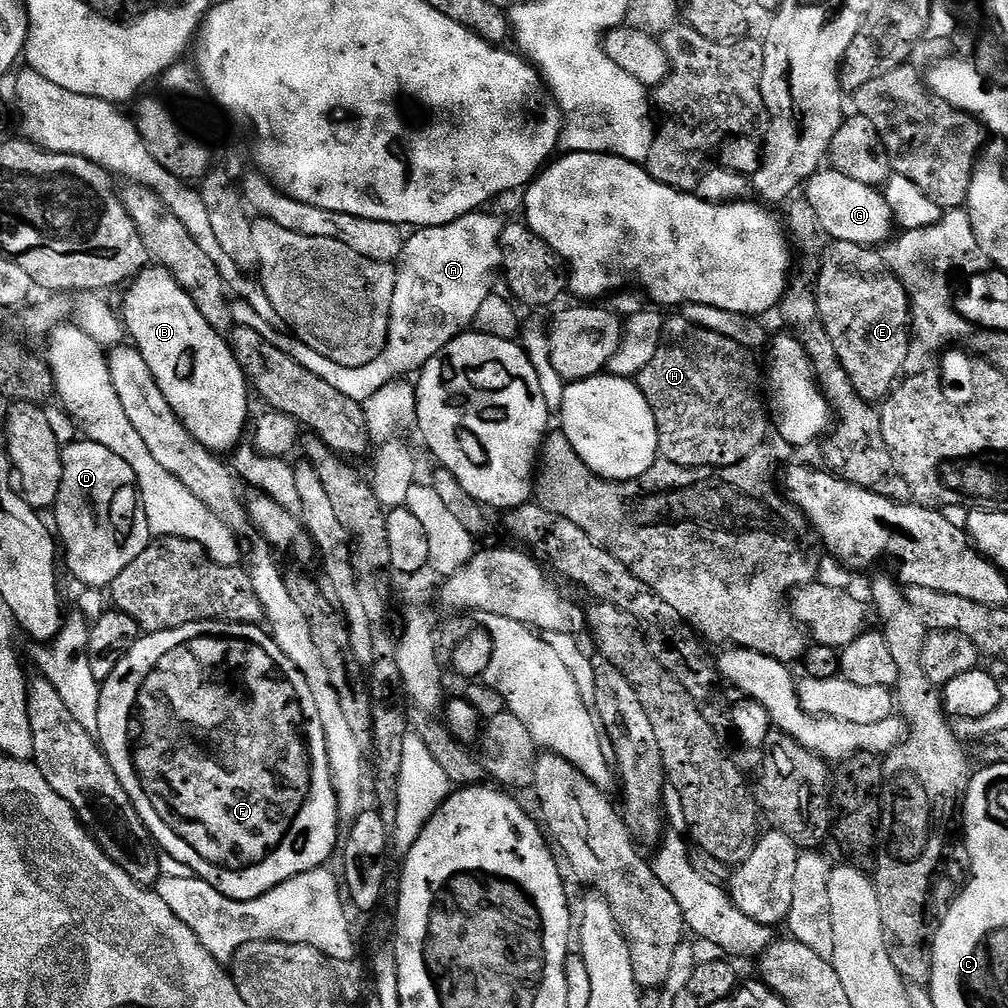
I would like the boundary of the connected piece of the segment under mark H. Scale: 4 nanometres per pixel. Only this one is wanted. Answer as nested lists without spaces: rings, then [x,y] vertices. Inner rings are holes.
[[[682,314],[676,316],[669,315],[664,321],[662,330],[662,342],[658,346],[658,354],[654,354],[654,359],[646,365],[646,370],[642,370],[638,377],[638,383],[646,402],[650,402],[650,410],[654,414],[654,422],[658,430],[658,442],[660,443],[659,455],[663,459],[674,462],[683,468],[725,468],[734,466],[738,462],[745,460],[754,450],[758,450],[765,443],[768,432],[770,436],[770,417],[766,407],[766,396],[762,391],[762,368],[756,365],[756,360],[751,351],[738,342],[730,342],[730,338],[722,338],[722,334],[714,334],[714,330],[702,330],[702,326],[694,326]]]

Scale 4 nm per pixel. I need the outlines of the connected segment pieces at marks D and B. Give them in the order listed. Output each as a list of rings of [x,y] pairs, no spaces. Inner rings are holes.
[[[87,438],[77,439],[62,448],[62,486],[58,490],[58,498],[54,509],[56,524],[54,532],[62,545],[62,560],[68,563],[72,576],[81,580],[81,585],[89,588],[107,589],[146,550],[154,537],[144,505],[140,503],[140,488],[136,484],[134,470],[130,470],[127,462],[122,462],[114,450],[106,450],[106,446],[98,446],[98,442]]]
[[[145,268],[131,281],[128,290],[128,297],[124,300],[124,312],[122,308],[122,323],[130,340],[132,336],[131,343],[142,354],[142,358],[146,358],[146,366],[150,366],[150,374],[154,374],[158,390],[166,394],[170,410],[178,414],[182,426],[186,426],[188,433],[202,446],[217,454],[231,453],[245,439],[250,385],[238,362],[232,357],[232,348],[227,339],[212,329],[210,322],[206,322],[202,314],[198,314],[198,306],[194,306],[190,294],[186,294],[182,286],[178,286],[176,279],[165,268]]]

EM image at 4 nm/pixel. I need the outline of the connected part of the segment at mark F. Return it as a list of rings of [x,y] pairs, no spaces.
[[[204,620],[201,624],[187,624],[165,632],[141,635],[133,648],[118,662],[108,680],[100,685],[98,743],[114,774],[118,774],[118,782],[122,782],[137,814],[148,827],[152,839],[178,863],[185,864],[188,867],[185,869],[191,870],[199,879],[207,880],[226,898],[253,900],[264,896],[291,876],[325,867],[332,851],[335,848],[337,851],[342,836],[342,821],[338,814],[338,798],[330,774],[330,762],[326,758],[326,734],[322,734],[318,706],[314,706],[310,686],[306,686],[306,678],[302,678],[298,666],[294,666],[294,662],[282,654],[263,627]]]

